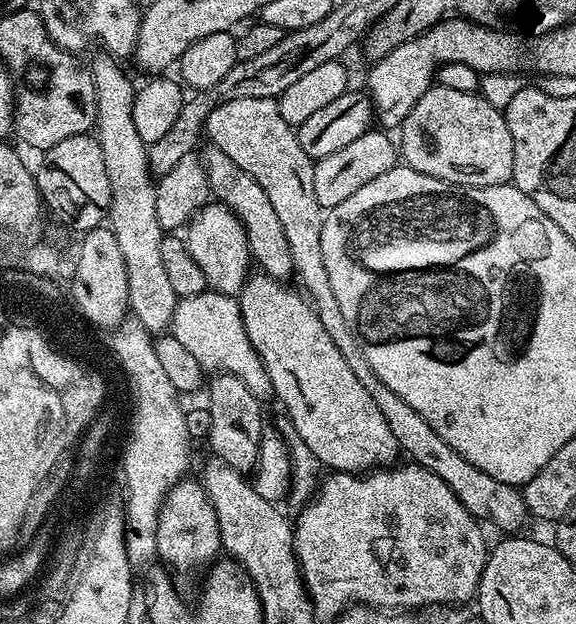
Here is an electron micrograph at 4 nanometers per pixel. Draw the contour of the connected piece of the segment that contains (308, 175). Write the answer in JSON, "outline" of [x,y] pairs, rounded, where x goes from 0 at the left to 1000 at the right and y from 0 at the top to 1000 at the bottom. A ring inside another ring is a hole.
{"outline":[[[477,155],[399,159],[365,178],[358,202],[359,224],[392,242],[392,248],[399,248],[399,255],[406,255],[406,261],[413,261],[413,268],[420,268],[420,274],[427,274],[427,280],[434,280],[441,293],[462,306],[490,357],[490,370],[497,370],[512,446],[528,455],[526,468],[552,511],[559,511],[559,524],[566,524],[573,550],[594,563],[622,614],[635,620],[642,639],[649,639],[656,659],[663,659],[696,721],[703,728],[710,726],[715,731],[710,734],[720,744],[740,748],[740,755],[753,755],[753,761],[760,761],[760,768],[767,768],[774,780],[788,787],[792,798],[816,817],[821,829],[863,841],[870,856],[901,856],[908,849],[903,846],[920,835],[908,788],[898,779],[858,768],[858,761],[844,761],[844,755],[823,748],[816,736],[795,729],[795,723],[788,723],[788,716],[781,716],[781,710],[774,710],[774,704],[767,704],[767,697],[760,697],[760,691],[753,691],[753,684],[747,684],[747,678],[740,678],[740,671],[733,671],[733,665],[726,665],[726,659],[719,659],[705,639],[691,639],[691,633],[684,633],[684,627],[677,627],[677,620],[670,620],[670,614],[649,601],[649,588],[642,588],[635,577],[632,554],[618,542],[608,518],[601,518],[594,506],[594,490],[580,473],[580,460],[573,460],[566,415],[559,415],[559,364],[566,338],[552,325],[552,313],[545,313],[545,253],[524,242],[524,229],[517,229],[514,216],[510,202],[490,191],[486,165]]]}

